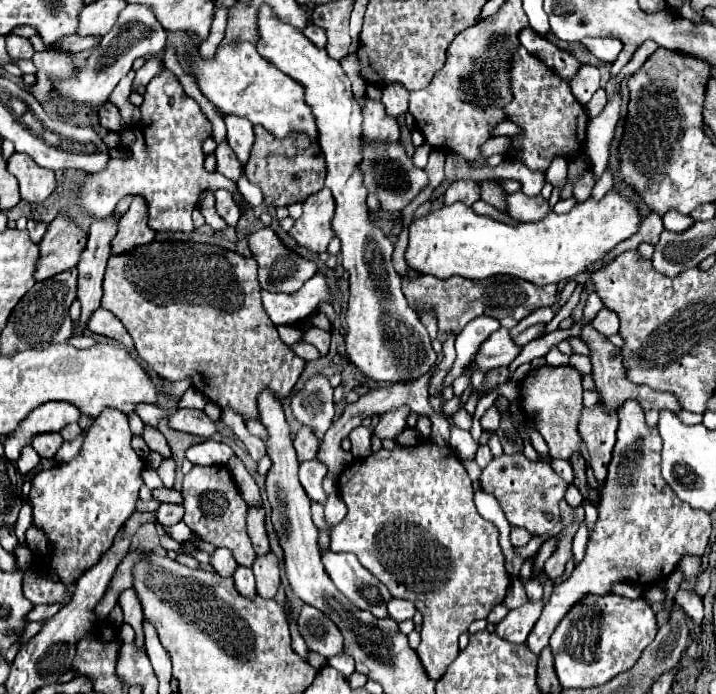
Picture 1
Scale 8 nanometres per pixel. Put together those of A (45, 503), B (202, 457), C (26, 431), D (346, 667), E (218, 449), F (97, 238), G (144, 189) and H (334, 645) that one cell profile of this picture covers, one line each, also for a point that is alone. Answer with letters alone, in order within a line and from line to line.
A
B E
C
D
F
G
H

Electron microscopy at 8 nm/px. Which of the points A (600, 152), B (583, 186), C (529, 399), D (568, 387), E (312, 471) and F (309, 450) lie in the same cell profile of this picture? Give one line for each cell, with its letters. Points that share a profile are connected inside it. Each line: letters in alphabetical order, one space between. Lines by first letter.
A
B
C D
E
F

